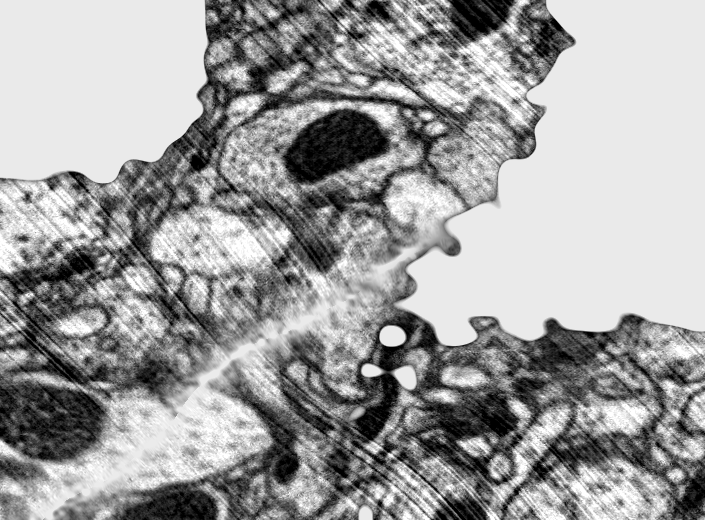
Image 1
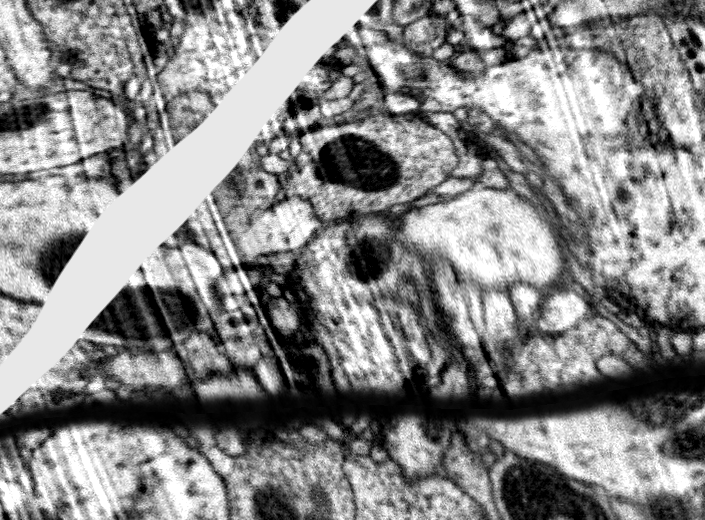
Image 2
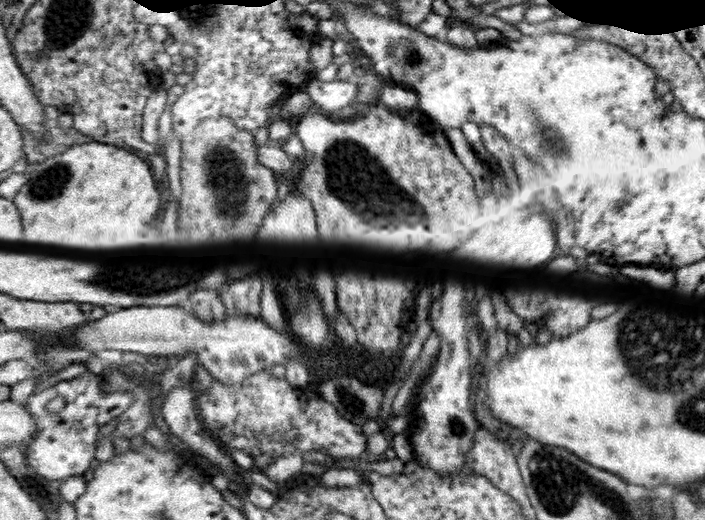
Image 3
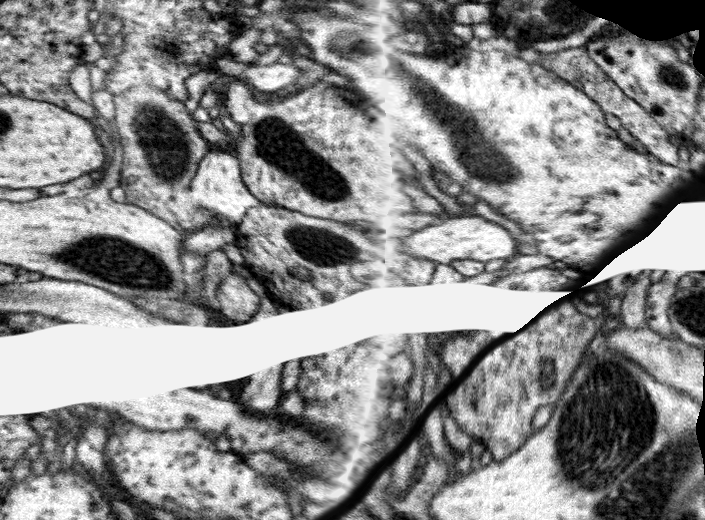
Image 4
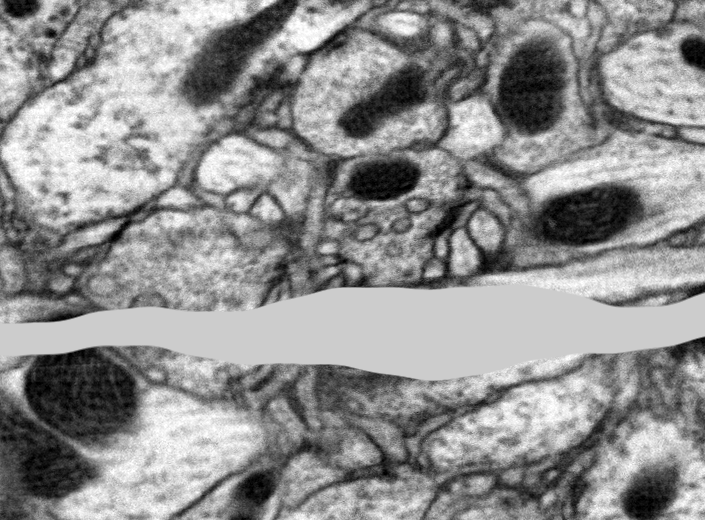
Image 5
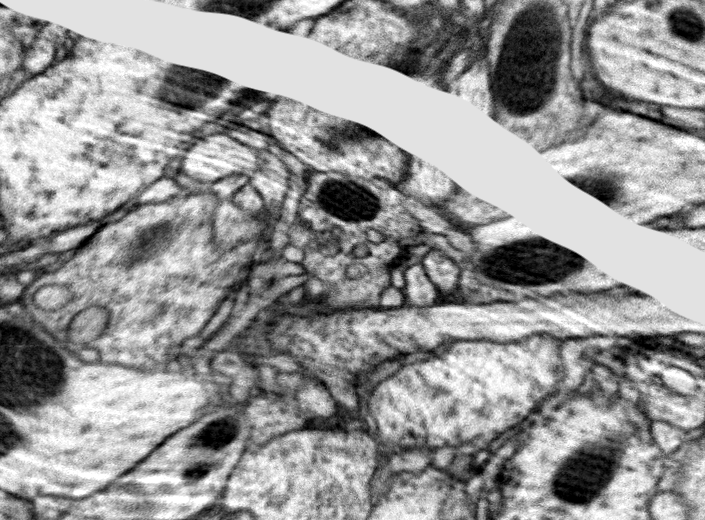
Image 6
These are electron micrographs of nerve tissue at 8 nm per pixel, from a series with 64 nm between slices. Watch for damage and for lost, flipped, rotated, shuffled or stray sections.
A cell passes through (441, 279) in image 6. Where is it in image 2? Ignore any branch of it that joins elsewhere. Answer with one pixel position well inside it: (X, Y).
(283, 318)

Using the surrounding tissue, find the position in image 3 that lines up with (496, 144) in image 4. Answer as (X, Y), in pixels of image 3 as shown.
(557, 116)

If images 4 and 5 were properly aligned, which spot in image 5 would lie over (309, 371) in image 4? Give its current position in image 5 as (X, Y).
(426, 248)

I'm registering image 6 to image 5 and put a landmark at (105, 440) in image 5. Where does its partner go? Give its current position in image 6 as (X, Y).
(36, 411)

